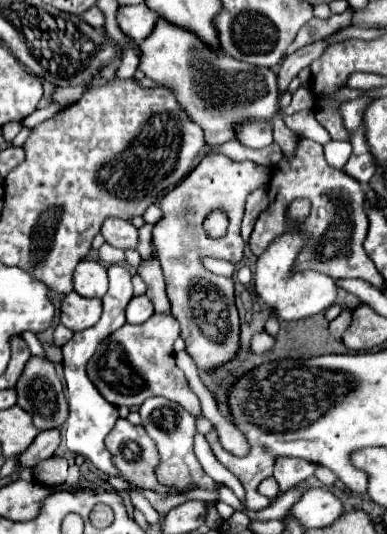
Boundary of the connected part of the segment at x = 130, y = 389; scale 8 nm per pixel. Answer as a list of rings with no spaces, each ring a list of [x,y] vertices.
[[[155,313],[141,325],[123,325],[105,337],[87,363],[87,375],[99,393],[115,407],[139,407],[145,399],[161,395],[185,407],[195,419],[203,417],[199,397],[191,391],[187,377],[175,365],[173,343],[179,337],[179,323],[169,313]]]

